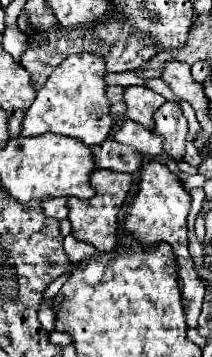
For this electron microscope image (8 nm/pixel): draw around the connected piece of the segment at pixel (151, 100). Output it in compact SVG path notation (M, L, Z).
M127 87L123 95L127 103L127 117L135 123L153 129L153 113L165 103L165 97L149 87Z

